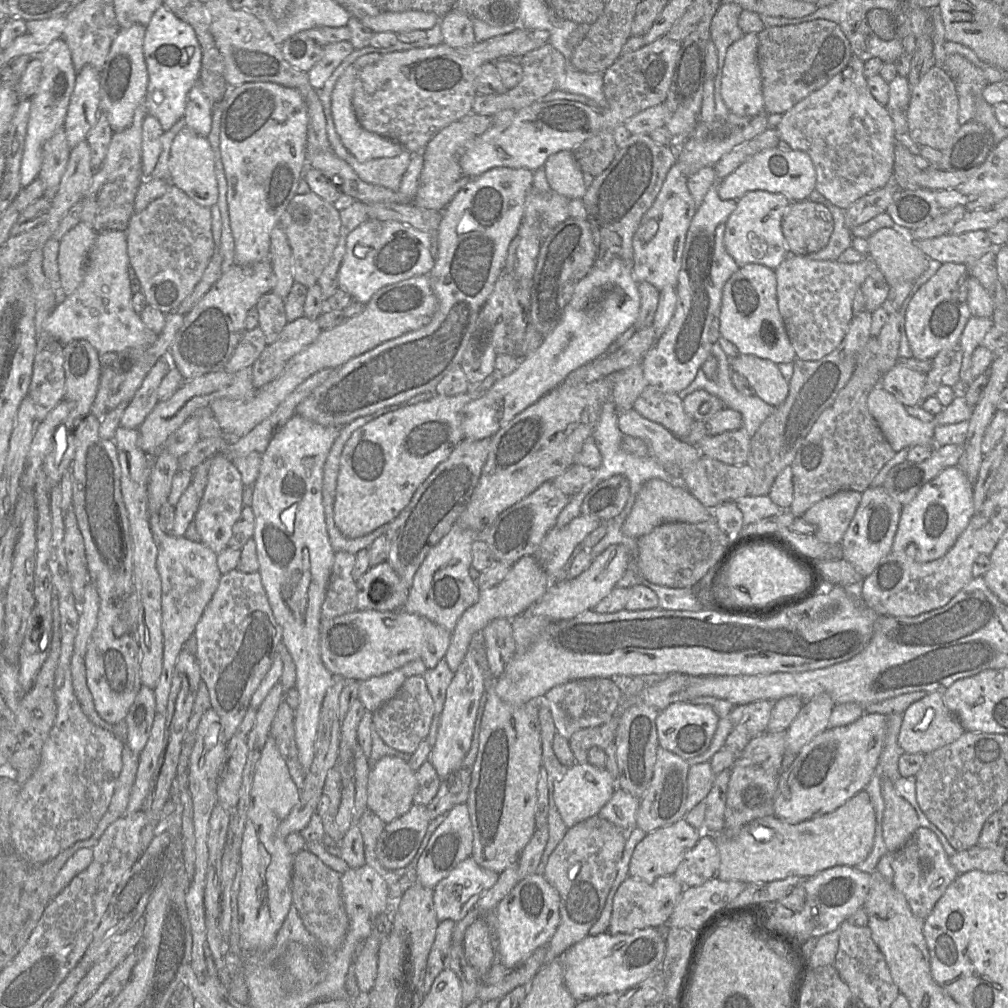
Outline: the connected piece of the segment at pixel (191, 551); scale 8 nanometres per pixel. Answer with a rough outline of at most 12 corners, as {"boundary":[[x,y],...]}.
{"boundary":[[149,514],[161,580],[165,716],[177,657],[222,574],[217,554]]}

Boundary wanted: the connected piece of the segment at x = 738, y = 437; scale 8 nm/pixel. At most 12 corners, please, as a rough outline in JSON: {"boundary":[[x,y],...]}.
{"boundary":[[740,428],[706,437],[702,456],[743,465],[750,439]]}

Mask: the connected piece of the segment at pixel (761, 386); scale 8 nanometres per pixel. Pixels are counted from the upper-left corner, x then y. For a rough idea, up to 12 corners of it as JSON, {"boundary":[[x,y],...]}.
{"boundary":[[754,355],[729,357],[754,394],[773,407],[789,392],[778,364]]}

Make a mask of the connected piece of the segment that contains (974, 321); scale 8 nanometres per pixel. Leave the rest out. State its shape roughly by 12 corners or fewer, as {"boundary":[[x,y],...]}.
{"boundary":[[971,316],[959,340],[960,380],[970,385],[974,350],[994,325],[992,317]]}

